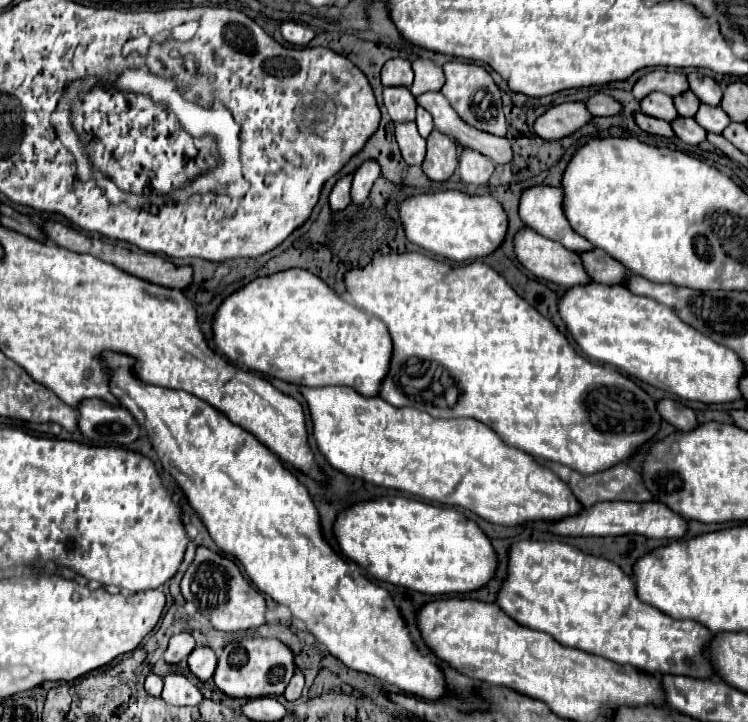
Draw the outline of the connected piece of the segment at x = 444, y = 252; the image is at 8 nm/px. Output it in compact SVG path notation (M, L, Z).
M460 190L410 196L400 202L398 214L404 234L412 244L456 262L492 254L502 244L508 226L506 212L492 196L470 196Z

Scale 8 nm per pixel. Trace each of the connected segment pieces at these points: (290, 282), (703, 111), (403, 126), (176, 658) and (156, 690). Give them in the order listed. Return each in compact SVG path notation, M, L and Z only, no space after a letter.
M288 268L288 270L282 270L282 272L274 272L270 276L262 276L262 278L256 278L248 284L244 284L242 288L238 288L236 292L232 292L230 296L226 296L216 314L214 314L214 320L212 320L212 334L214 334L214 344L216 348L236 366L240 368L248 368L248 370L256 370L256 372L262 372L266 376L272 376L272 378L280 378L284 382L290 382L290 384L296 384L296 386L350 386L354 388L356 392L364 394L364 396L376 396L378 394L378 388L380 388L380 380L384 378L384 372L388 370L388 356L392 352L392 340L388 336L388 328L386 324L372 316L372 314L366 314L362 312L360 308L352 306L350 302L338 298L334 294L334 290L330 286L326 286L318 276L314 276L312 272L304 270L304 268Z
M700 104L694 120L708 132L716 132L720 134L732 120L728 120L728 114L720 108L720 106L708 106L708 104Z
M414 122L396 124L396 140L406 164L422 164L426 154L426 140L418 134Z
M176 634L176 636L172 636L172 640L168 644L164 660L168 664L178 664L178 662L186 660L194 648L196 648L196 642L194 642L192 634Z
M150 674L146 678L146 692L152 694L152 696L160 696L160 692L162 692L162 678L156 676L156 674Z

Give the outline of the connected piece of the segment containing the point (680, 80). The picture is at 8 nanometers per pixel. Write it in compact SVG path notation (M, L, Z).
M652 70L640 76L632 88L636 100L642 100L650 92L664 92L668 96L678 96L680 92L688 90L686 74L668 72L668 70Z

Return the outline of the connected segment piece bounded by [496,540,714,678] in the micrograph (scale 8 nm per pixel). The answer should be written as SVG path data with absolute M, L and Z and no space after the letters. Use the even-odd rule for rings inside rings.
M520 540L508 550L506 578L496 594L496 604L518 624L552 634L564 646L574 646L590 654L604 656L618 664L630 664L648 674L684 674L692 678L714 678L710 662L702 656L702 648L712 634L694 620L674 620L660 614L636 598L634 582L614 562L584 554L576 546L564 542Z

